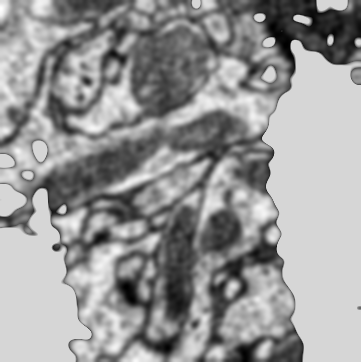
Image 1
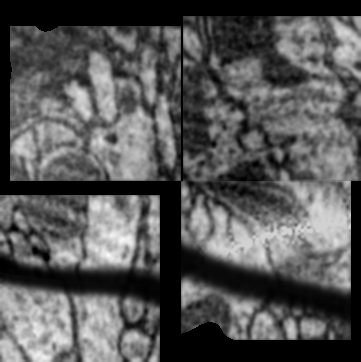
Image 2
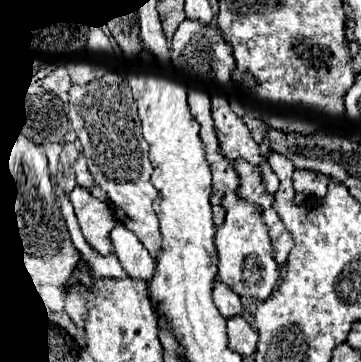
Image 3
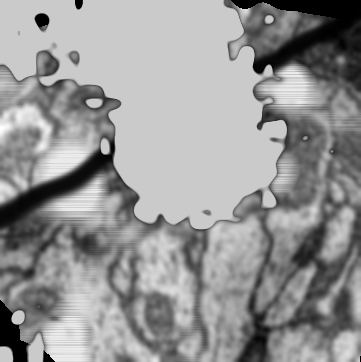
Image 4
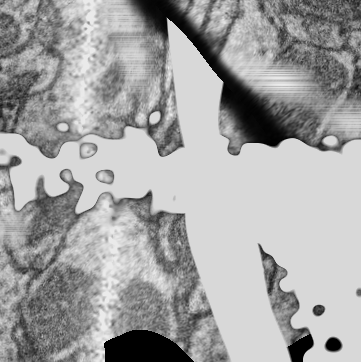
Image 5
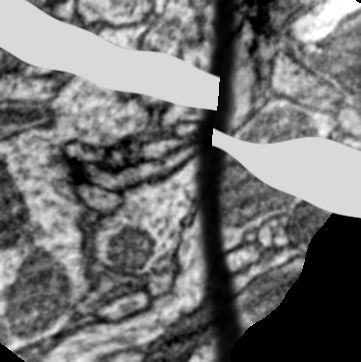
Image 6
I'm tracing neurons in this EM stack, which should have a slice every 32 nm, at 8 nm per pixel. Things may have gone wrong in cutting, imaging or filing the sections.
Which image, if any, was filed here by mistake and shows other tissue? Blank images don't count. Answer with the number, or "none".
none

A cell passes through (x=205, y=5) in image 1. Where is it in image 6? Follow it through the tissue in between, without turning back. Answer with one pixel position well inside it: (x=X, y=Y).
(x=352, y=125)

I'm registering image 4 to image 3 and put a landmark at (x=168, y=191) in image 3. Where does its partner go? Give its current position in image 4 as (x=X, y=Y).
(x=252, y=224)

